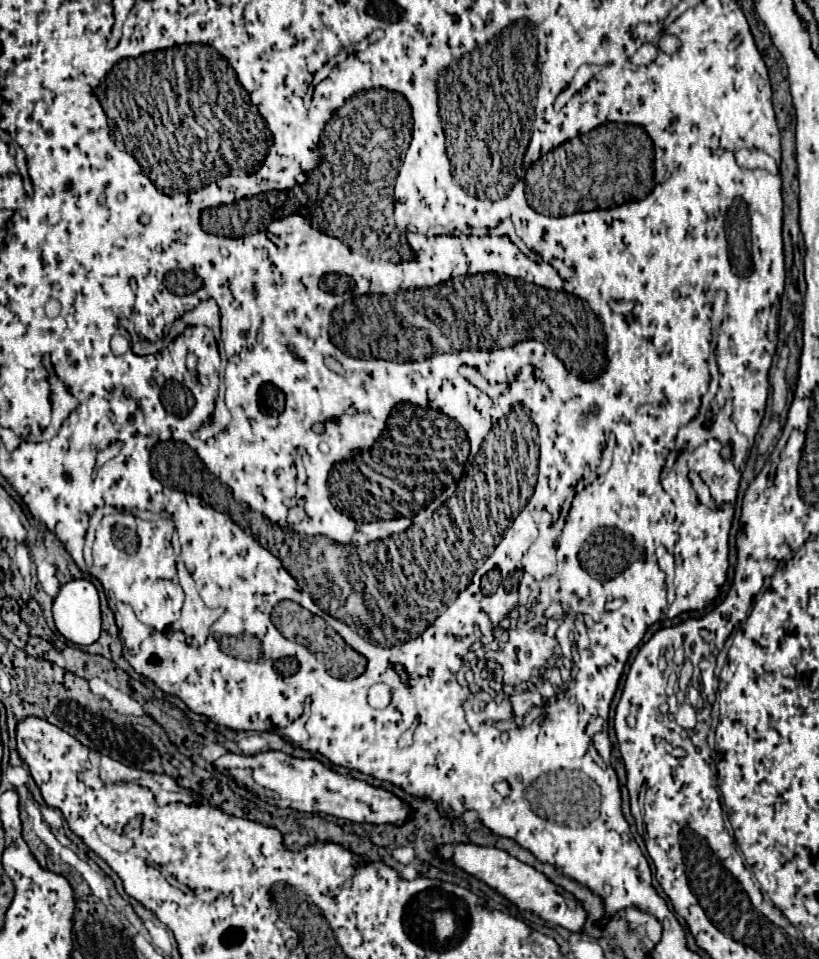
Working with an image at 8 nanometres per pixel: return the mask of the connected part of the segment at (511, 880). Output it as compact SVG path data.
M452 844L452 846L454 846L454 854L450 860L444 860L444 862L450 862L456 868L464 870L466 874L488 884L506 900L510 900L514 906L518 906L520 910L530 910L538 914L540 918L544 918L546 922L554 922L572 932L582 930L584 920L586 920L584 908L578 904L578 900L572 894L552 884L542 872L534 870L528 864L522 864L520 860L516 860L514 856L498 848L486 848L486 846L476 846L476 844Z

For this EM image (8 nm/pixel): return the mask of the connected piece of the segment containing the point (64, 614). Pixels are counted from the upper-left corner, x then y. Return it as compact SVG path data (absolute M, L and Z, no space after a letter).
M92 582L64 584L52 606L58 632L74 644L92 644L100 636L100 600Z

